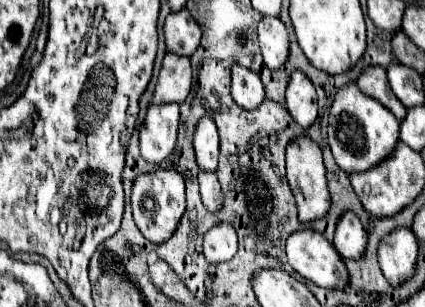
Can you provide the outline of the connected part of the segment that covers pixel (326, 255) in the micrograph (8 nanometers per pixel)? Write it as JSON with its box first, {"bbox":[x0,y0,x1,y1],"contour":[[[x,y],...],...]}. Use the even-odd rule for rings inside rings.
{"bbox":[287,228,349,290],"contour":[[[311,228],[293,232],[287,238],[287,258],[303,278],[317,286],[333,290],[345,290],[349,286],[345,260],[323,234]]]}

